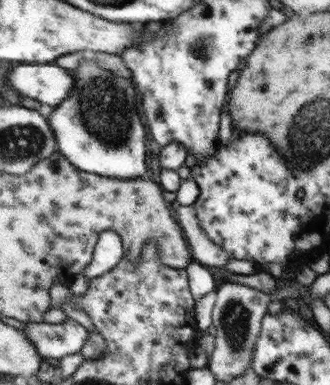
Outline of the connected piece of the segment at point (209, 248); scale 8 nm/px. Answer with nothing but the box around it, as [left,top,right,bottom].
[175,205,232,268]

